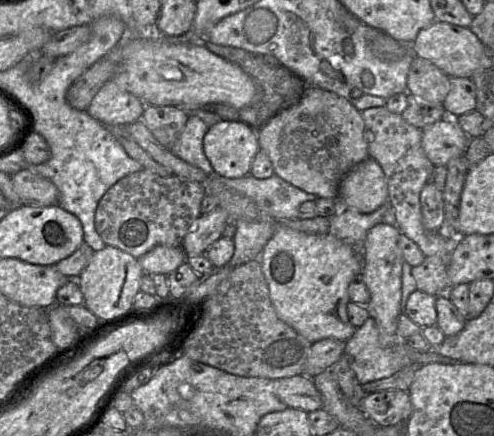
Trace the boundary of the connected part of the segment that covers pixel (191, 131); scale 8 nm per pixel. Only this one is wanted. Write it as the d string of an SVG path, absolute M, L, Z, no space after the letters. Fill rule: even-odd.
M189 114L187 123L170 151L180 159L202 169L208 176L215 171L203 149L203 139L209 127L198 116Z

